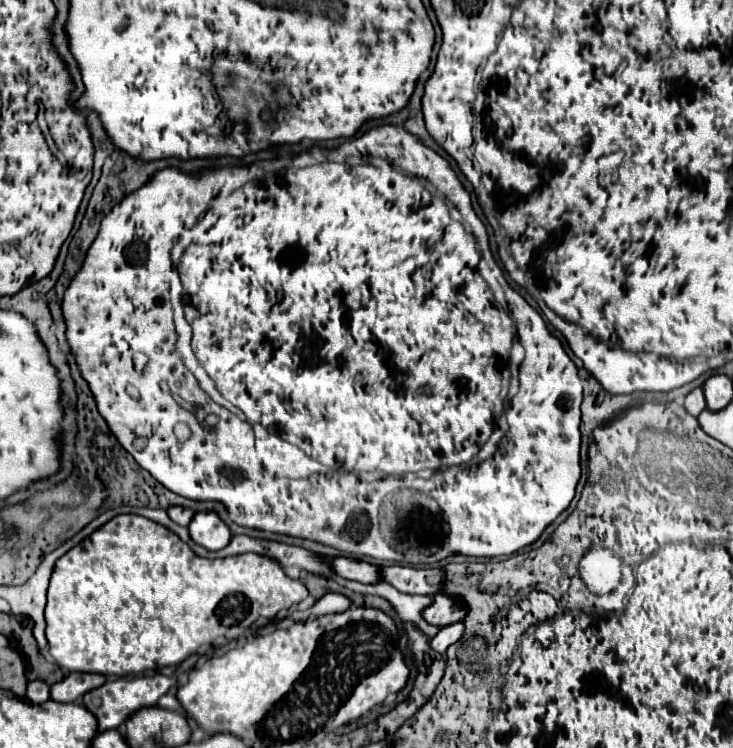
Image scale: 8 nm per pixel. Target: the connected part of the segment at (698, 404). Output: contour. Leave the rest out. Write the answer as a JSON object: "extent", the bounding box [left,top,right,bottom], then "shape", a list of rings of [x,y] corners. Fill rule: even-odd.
{"extent":[685,388,707,416],"shape":[[[695,388],[695,390],[691,390],[685,396],[685,410],[691,416],[699,416],[705,410],[705,406],[707,406],[707,402],[705,402],[705,396],[703,396],[703,390],[701,388]]]}

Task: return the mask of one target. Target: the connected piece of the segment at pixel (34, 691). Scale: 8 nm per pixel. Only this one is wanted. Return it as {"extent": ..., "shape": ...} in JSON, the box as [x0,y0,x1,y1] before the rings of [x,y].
{"extent":[25,680,49,704],"shape":[[[39,680],[29,682],[29,684],[27,684],[25,698],[27,698],[29,702],[33,702],[33,704],[41,704],[41,702],[49,700],[49,686],[47,686],[45,682],[39,682]]]}

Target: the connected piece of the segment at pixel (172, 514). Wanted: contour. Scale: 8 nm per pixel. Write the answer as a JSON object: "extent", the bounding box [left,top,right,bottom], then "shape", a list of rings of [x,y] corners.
{"extent":[167,506,193,526],"shape":[[[171,506],[167,512],[169,512],[169,518],[173,522],[177,522],[179,526],[187,526],[191,522],[191,518],[193,518],[193,510],[183,508],[183,506]]]}

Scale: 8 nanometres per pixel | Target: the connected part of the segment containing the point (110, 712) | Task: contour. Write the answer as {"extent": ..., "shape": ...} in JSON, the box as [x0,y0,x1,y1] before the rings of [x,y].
{"extent":[83,674,175,732],"shape":[[[155,674],[155,676],[137,676],[133,680],[127,678],[119,678],[113,682],[105,682],[103,686],[89,690],[87,694],[83,694],[83,706],[89,708],[95,718],[97,718],[97,732],[105,732],[111,728],[119,728],[135,710],[145,708],[145,706],[155,706],[157,700],[171,688],[175,686],[175,678],[169,678],[165,674]]]}

